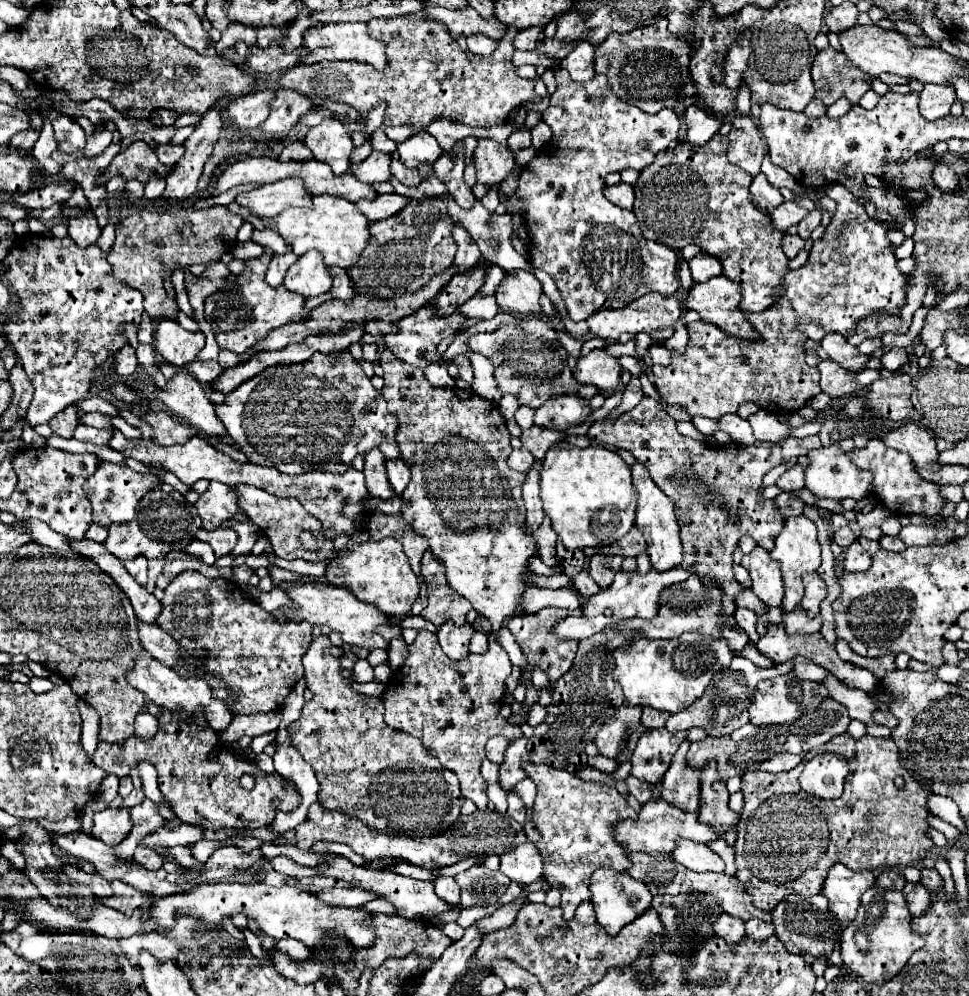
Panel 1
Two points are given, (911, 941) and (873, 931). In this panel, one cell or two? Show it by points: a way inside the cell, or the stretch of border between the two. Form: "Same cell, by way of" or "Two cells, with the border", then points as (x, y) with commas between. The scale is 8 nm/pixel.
Same cell, by way of (892, 940)

